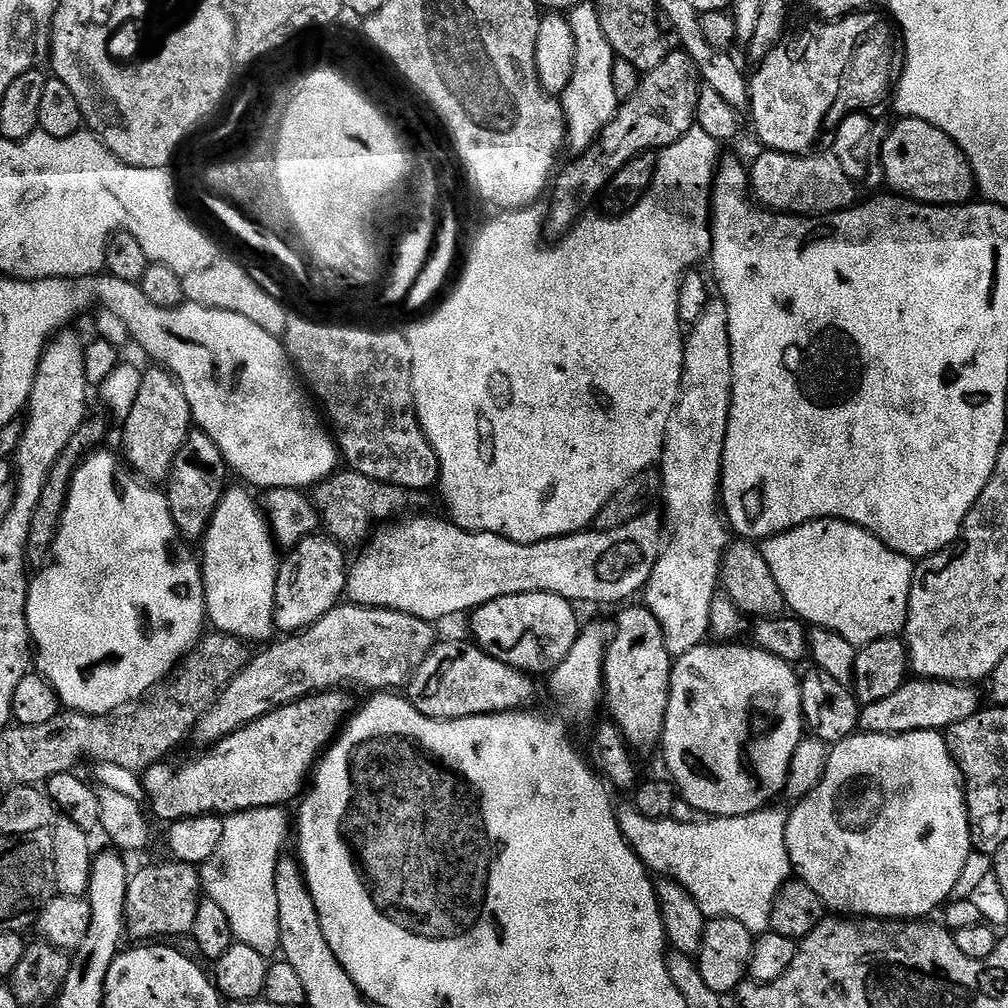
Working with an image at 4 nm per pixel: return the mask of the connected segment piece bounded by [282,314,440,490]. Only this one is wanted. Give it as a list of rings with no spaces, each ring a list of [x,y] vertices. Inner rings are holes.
[[[296,314],[288,321],[282,343],[289,360],[310,389],[311,395],[315,399],[317,396],[324,403],[323,411],[334,433],[343,463],[351,471],[366,474],[366,478],[383,484],[392,484],[396,488],[428,490],[431,489],[431,484],[433,487],[440,479],[440,463],[416,413],[412,389],[412,355],[408,338],[403,331],[397,331],[335,331],[330,326],[316,326],[314,319],[304,319]]]

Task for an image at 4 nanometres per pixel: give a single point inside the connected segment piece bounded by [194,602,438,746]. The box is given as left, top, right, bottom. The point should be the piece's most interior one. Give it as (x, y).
(379, 648)

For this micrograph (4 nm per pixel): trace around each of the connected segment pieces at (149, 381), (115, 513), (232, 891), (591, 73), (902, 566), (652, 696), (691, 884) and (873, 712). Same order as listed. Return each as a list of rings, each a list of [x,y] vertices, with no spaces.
[[[152,366],[152,369],[144,372],[142,386],[134,402],[134,410],[130,410],[130,414],[123,417],[122,424],[124,424],[122,456],[130,465],[131,471],[148,482],[167,481],[172,475],[172,463],[178,450],[182,450],[189,432],[194,428],[190,402],[186,402],[186,394],[182,394],[171,372],[159,366]]]
[[[97,450],[85,456],[83,462],[77,466],[74,478],[70,482],[68,501],[62,514],[56,544],[52,548],[50,563],[37,575],[40,577],[37,580],[35,577],[28,585],[28,629],[34,645],[35,667],[39,675],[43,676],[48,681],[48,685],[56,691],[56,697],[60,699],[61,705],[65,709],[81,712],[87,716],[109,717],[143,701],[153,689],[163,685],[171,677],[180,661],[200,643],[201,636],[205,635],[206,609],[201,561],[197,557],[196,560],[192,557],[192,552],[188,549],[191,547],[185,543],[180,531],[174,526],[167,495],[161,489],[160,492],[156,489],[159,487],[149,486],[137,479],[130,471],[129,465],[117,453],[116,457],[114,453],[104,451]]]
[[[287,807],[251,808],[249,811],[235,812],[227,815],[223,821],[222,841],[219,842],[215,857],[209,861],[209,869],[218,870],[218,876],[212,877],[203,885],[205,899],[215,901],[222,910],[233,917],[233,931],[240,932],[272,932],[277,933],[278,900],[274,890],[274,874],[280,857],[280,846],[292,832],[292,818],[289,818]]]
[[[581,2],[567,13],[567,18],[576,42],[576,73],[562,93],[562,103],[567,120],[567,143],[570,148],[572,146],[573,153],[579,154],[600,137],[600,131],[614,118],[618,101],[612,77],[618,57],[610,42],[606,42],[606,34],[602,34],[602,22],[598,22],[595,3]]]
[[[812,520],[809,524],[799,524],[797,528],[792,528],[788,532],[771,536],[770,539],[763,541],[762,551],[766,558],[766,566],[770,566],[770,574],[774,574],[774,582],[778,582],[778,590],[782,590],[785,605],[789,609],[793,608],[797,612],[793,613],[805,625],[836,632],[842,638],[846,638],[846,642],[857,646],[881,640],[884,636],[896,636],[903,633],[904,624],[908,621],[908,599],[910,598],[910,586],[912,585],[913,561],[909,557],[887,548],[878,537],[870,535],[864,528],[859,528],[856,524],[847,524],[844,520]]]
[[[625,607],[616,620],[616,632],[611,633],[608,642],[608,653],[604,656],[604,690],[606,693],[606,708],[612,711],[611,723],[619,728],[629,747],[637,753],[648,752],[659,745],[664,738],[664,719],[670,702],[670,682],[672,681],[672,666],[674,658],[666,650],[666,642],[662,634],[662,626],[658,626],[658,618],[648,611],[647,607]]]
[[[627,806],[619,809],[618,819],[624,841],[636,851],[636,857],[644,863],[649,873],[681,884],[690,898],[698,902],[706,918],[734,918],[734,922],[742,922],[742,926],[753,934],[769,931],[774,898],[793,875],[790,854],[786,850],[787,811],[779,812],[776,806],[769,806],[745,816],[721,816],[710,818],[701,825],[687,825],[671,819],[644,818],[636,807]]]
[[[912,678],[901,688],[894,690],[890,698],[882,702],[863,705],[860,709],[860,732],[870,734],[906,734],[907,732],[940,732],[958,722],[966,722],[974,713],[980,711],[982,701],[972,686],[951,684],[945,680],[921,680]]]

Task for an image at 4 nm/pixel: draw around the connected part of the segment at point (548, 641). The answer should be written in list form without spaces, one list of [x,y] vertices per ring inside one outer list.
[[[535,592],[534,594],[518,594],[517,596],[503,596],[494,602],[486,602],[481,608],[471,613],[472,636],[476,647],[481,648],[487,656],[493,656],[519,672],[537,674],[544,672],[551,674],[560,663],[570,654],[570,646],[580,637],[582,620],[576,617],[573,601],[562,598],[558,594]]]

